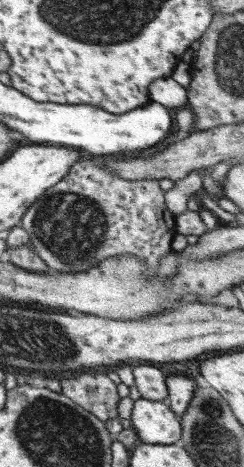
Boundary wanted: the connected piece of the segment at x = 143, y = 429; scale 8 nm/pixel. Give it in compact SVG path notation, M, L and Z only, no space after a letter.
M139 398L130 417L133 429L143 443L171 445L182 436L181 416L165 401Z

